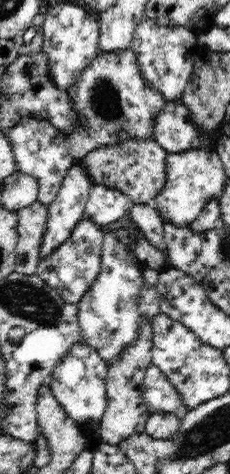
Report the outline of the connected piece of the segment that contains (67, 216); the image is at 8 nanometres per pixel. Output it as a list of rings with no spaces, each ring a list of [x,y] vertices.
[[[80,162],[73,164],[61,180],[62,184],[56,198],[47,205],[48,221],[47,227],[42,239],[40,248],[40,258],[46,257],[47,254],[58,250],[59,246],[70,239],[73,228],[82,220],[85,219],[84,212],[86,202],[88,200],[91,188],[93,187],[92,179],[86,172],[86,169]]]

